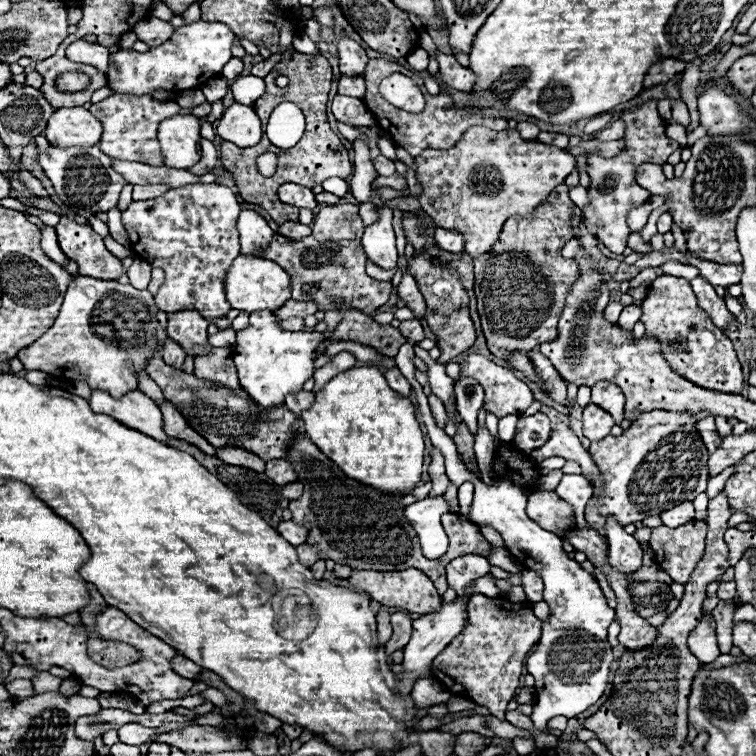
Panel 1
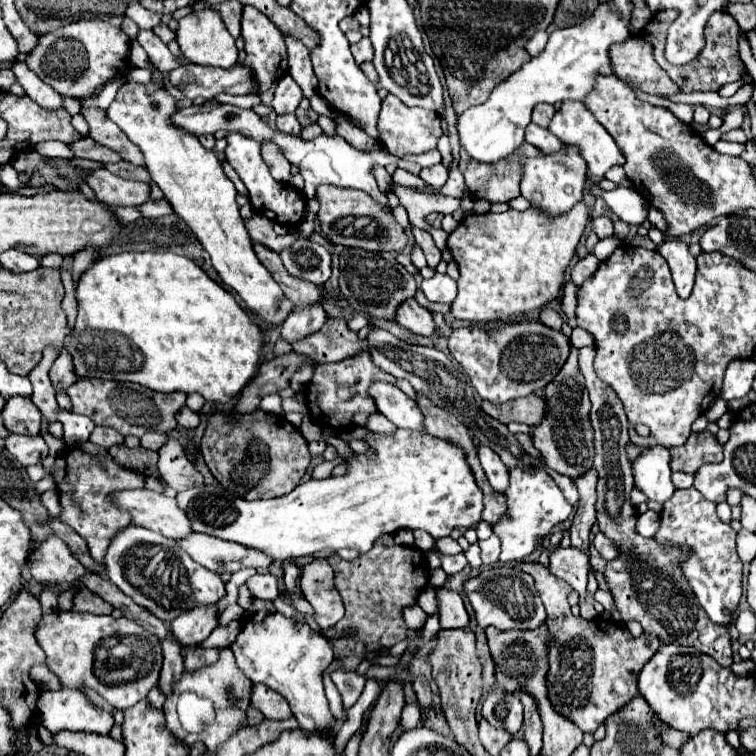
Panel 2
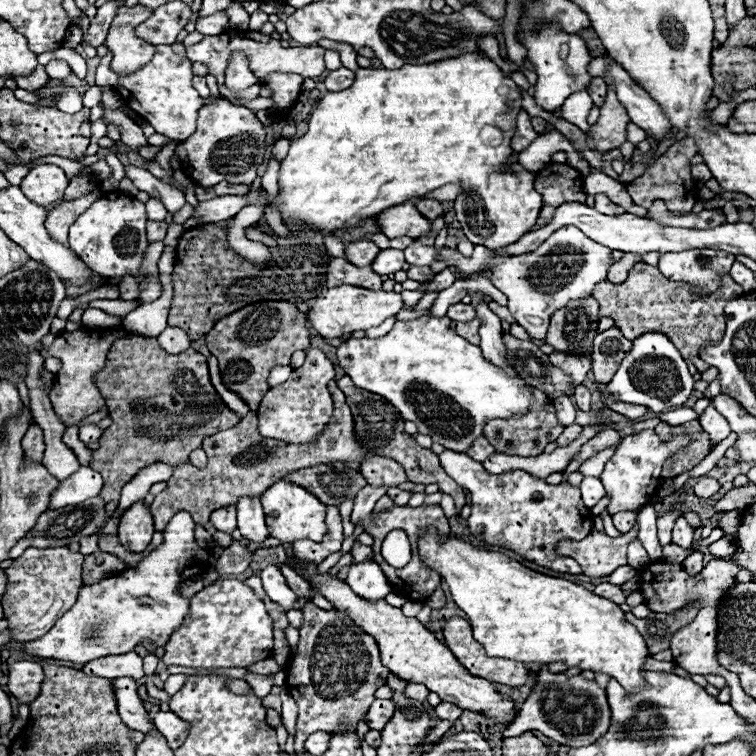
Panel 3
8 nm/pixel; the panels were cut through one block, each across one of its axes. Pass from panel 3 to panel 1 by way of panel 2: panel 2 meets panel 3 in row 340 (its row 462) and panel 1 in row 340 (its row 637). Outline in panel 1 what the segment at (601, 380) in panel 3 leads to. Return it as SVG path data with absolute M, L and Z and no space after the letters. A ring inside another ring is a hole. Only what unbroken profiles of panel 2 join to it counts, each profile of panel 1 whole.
M682 280L682 292L648 292L640 308L640 322L646 328L646 336L656 338L660 342L662 356L674 372L678 372L700 388L740 394L744 380L732 342L698 308L696 296L688 280Z

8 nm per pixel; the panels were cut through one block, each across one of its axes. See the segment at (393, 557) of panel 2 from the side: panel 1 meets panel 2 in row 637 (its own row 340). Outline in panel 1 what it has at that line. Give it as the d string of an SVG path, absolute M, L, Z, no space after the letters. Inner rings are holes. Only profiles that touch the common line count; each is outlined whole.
M342 308L342 320L334 330L332 339L326 342L338 342L338 340L354 340L366 346L376 348L384 356L396 356L398 348L406 342L406 338L400 334L398 328L392 328L390 324L378 324L372 320L372 316L360 312L358 308Z

